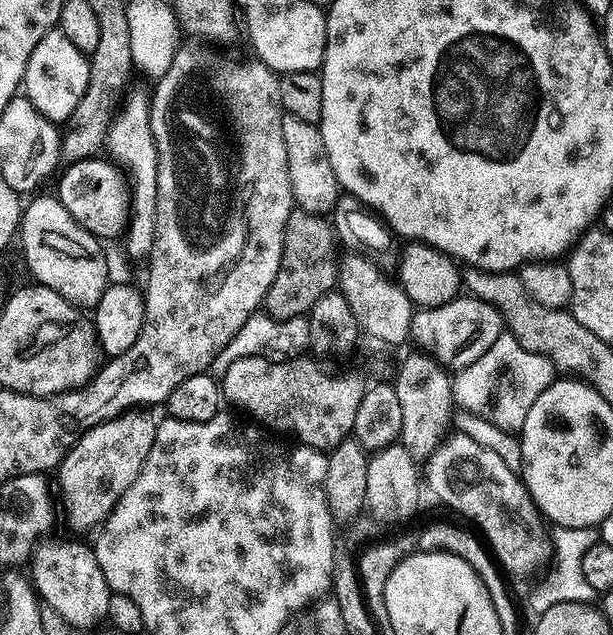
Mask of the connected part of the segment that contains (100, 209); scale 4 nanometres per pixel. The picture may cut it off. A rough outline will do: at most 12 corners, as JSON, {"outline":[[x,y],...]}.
{"outline":[[103,157],[70,164],[57,198],[96,239],[131,221],[124,172]]}

